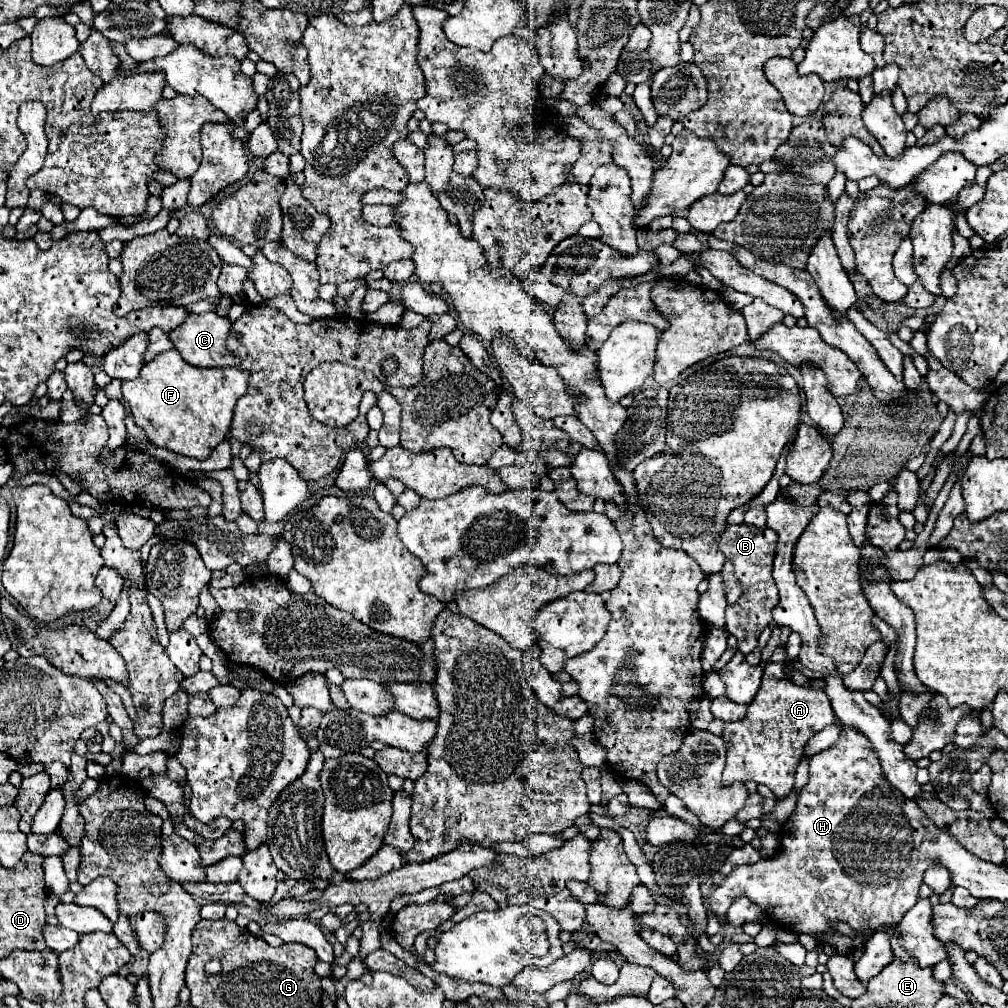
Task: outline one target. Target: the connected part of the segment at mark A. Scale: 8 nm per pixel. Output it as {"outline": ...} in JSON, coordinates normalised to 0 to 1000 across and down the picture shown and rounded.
{"outline":[[[771,641],[763,657],[759,659],[757,677],[741,700],[737,714],[721,716],[717,724],[717,734],[721,738],[721,758],[717,764],[717,778],[725,780],[727,776],[747,774],[759,778],[771,792],[779,792],[789,778],[789,762],[797,752],[801,734],[814,722],[830,714],[822,702],[822,692],[816,685],[805,681],[791,681],[779,671],[779,653],[781,647],[777,641]]]}

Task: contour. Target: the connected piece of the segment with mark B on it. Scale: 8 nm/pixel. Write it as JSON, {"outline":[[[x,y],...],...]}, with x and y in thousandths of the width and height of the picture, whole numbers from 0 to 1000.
{"outline":[[[733,520],[733,522],[721,522],[715,536],[713,546],[719,552],[721,558],[727,560],[731,577],[735,579],[735,591],[733,595],[719,605],[721,611],[721,627],[731,633],[731,643],[737,649],[743,649],[751,643],[753,629],[759,625],[759,621],[765,619],[765,605],[773,601],[773,589],[769,575],[765,571],[767,565],[767,554],[771,546],[771,528],[765,524],[751,524],[747,520]]]}

